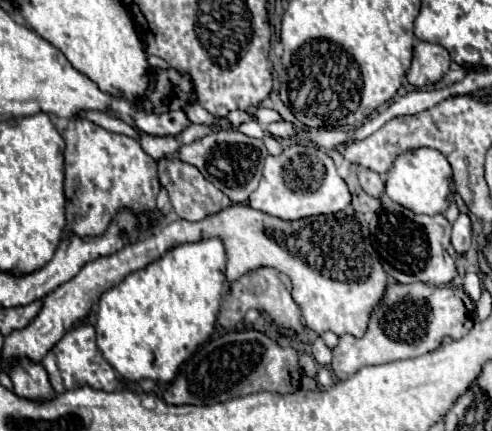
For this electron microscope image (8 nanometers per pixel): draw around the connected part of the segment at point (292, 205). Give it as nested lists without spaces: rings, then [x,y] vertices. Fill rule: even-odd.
[[[290,144],[280,156],[266,158],[264,176],[258,188],[250,194],[248,204],[282,220],[300,220],[344,210],[350,204],[350,192],[326,152],[314,144]]]

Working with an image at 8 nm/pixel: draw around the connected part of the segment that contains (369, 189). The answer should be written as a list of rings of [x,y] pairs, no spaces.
[[[360,170],[358,180],[360,180],[360,186],[362,186],[362,190],[366,194],[370,194],[370,196],[374,196],[378,200],[384,196],[384,186],[386,184],[384,184],[384,180],[376,172],[372,172],[372,170]]]

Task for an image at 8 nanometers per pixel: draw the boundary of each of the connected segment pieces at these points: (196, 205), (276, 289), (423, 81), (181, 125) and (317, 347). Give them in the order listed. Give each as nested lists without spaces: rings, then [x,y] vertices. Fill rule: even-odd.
[[[166,156],[166,158],[158,160],[158,180],[168,190],[174,212],[184,220],[202,220],[206,216],[218,214],[220,210],[230,206],[230,198],[222,190],[214,188],[214,184],[210,184],[198,168],[194,168],[192,164],[186,164],[178,158]]]
[[[258,268],[258,270],[252,270],[252,272],[244,274],[240,280],[236,280],[234,286],[230,288],[230,292],[226,292],[222,296],[222,306],[220,306],[218,322],[226,330],[232,330],[232,328],[242,324],[244,314],[248,310],[252,310],[252,308],[258,310],[258,312],[264,312],[270,318],[272,324],[288,328],[294,334],[302,334],[302,330],[304,330],[302,310],[300,310],[300,306],[292,298],[292,282],[290,282],[290,278],[286,274],[282,274],[282,272],[274,270],[274,268]]]
[[[418,42],[414,48],[412,66],[410,66],[406,78],[416,88],[432,86],[446,76],[450,62],[452,62],[450,54],[440,44]]]
[[[182,110],[174,112],[164,112],[164,114],[146,114],[146,112],[134,112],[134,124],[138,130],[146,134],[156,134],[156,136],[168,136],[168,134],[180,134],[190,120]]]
[[[316,338],[312,342],[312,356],[320,366],[328,366],[332,362],[332,350],[322,342],[322,338]]]

